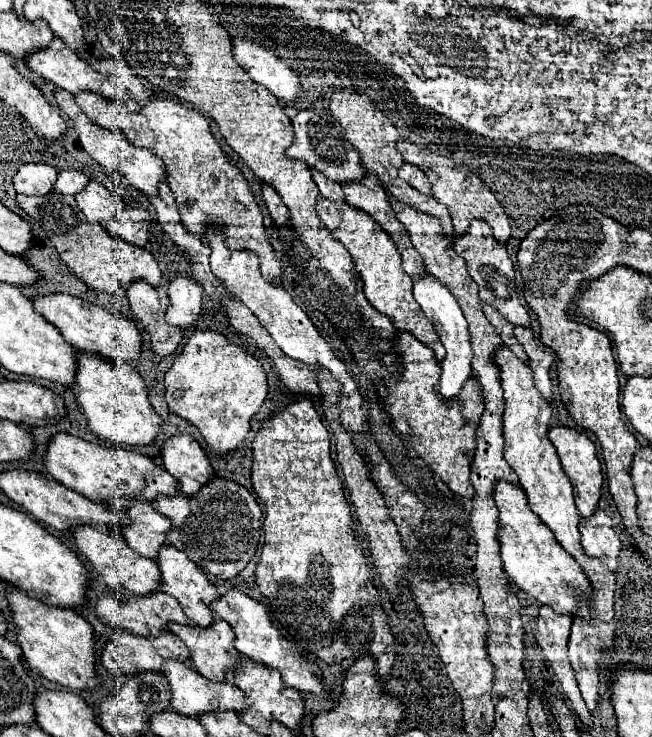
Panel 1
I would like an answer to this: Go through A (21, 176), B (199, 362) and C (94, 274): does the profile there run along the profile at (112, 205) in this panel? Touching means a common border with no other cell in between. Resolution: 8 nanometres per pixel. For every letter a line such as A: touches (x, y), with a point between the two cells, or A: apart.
A: apart
B: apart
C: touches (83, 214)

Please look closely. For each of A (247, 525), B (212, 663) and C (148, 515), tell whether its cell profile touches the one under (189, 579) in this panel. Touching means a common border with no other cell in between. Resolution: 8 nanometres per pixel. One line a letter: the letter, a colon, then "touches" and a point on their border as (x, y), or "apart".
A: touches (186, 555)
B: touches (203, 626)
C: touches (158, 549)

